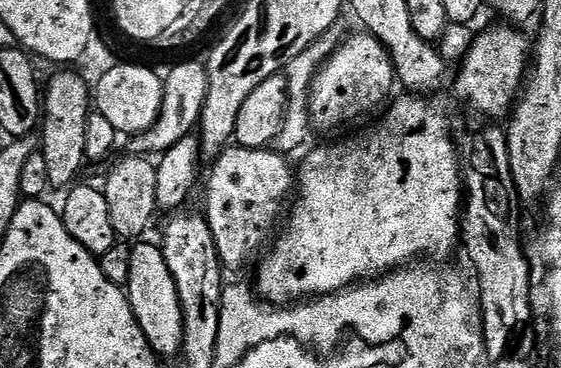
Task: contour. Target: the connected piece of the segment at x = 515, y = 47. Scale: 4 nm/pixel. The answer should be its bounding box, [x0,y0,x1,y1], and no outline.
[458,26,532,115]

